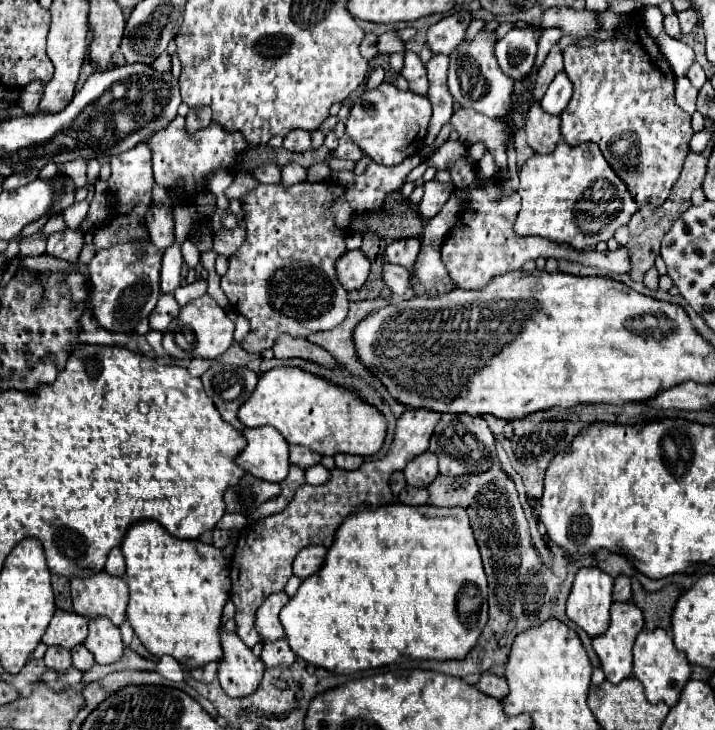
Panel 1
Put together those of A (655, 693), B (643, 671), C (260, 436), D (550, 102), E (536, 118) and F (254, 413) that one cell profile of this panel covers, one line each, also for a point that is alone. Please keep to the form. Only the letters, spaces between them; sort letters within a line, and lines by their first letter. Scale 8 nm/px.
A B
C
D
E
F

